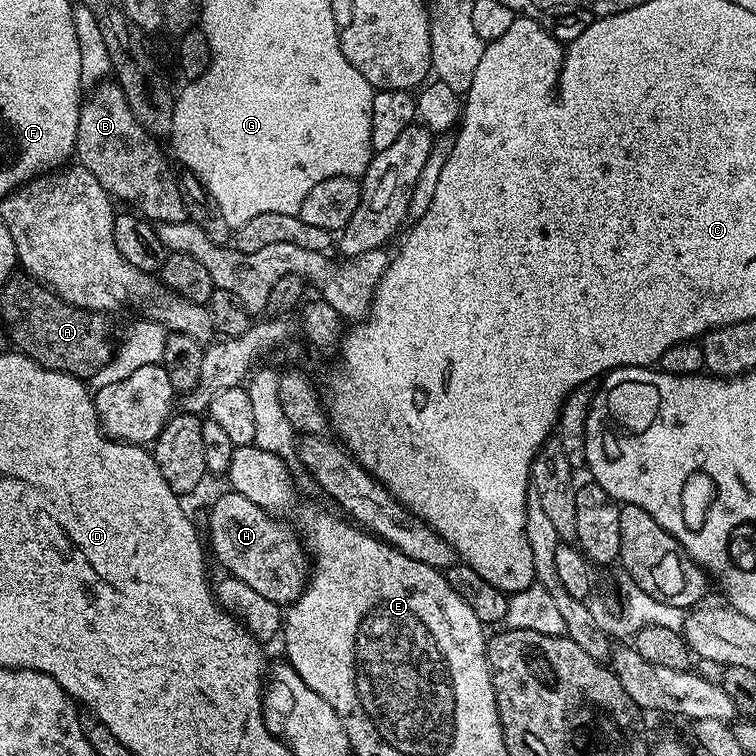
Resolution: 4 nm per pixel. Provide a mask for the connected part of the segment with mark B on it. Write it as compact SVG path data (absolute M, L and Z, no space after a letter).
M101 82L87 93L86 99L80 106L78 118L78 138L76 139L75 159L79 167L90 170L98 182L108 191L109 196L125 200L129 209L135 210L145 220L162 223L182 223L189 219L190 213L184 205L184 196L180 193L180 184L164 157L164 152L159 148L157 137L151 136L148 131L134 118L130 110L130 102L126 102L126 94L115 82Z

